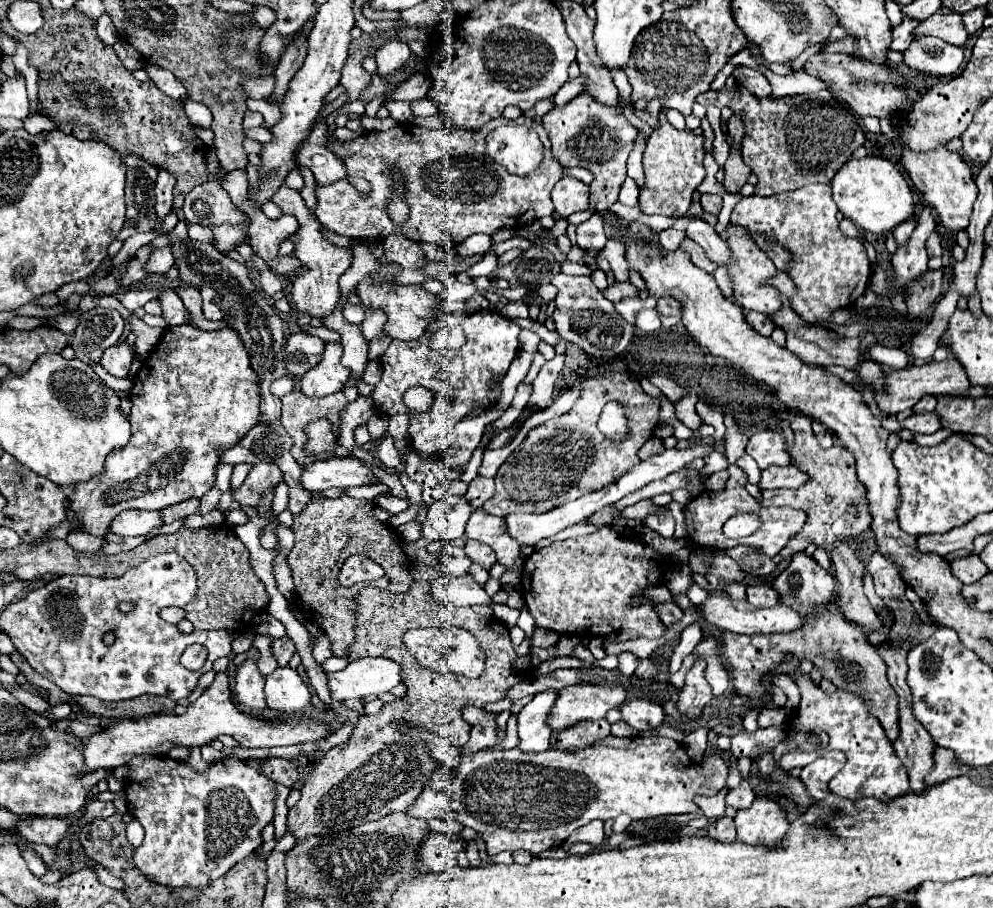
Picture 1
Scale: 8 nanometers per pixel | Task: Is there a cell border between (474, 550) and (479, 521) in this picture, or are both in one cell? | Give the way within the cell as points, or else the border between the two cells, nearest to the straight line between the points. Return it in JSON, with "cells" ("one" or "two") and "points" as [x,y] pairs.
{"cells":"two","points":[[465,538],[476,539],[477,541],[481,541],[481,543],[488,545],[495,552],[497,562]]}

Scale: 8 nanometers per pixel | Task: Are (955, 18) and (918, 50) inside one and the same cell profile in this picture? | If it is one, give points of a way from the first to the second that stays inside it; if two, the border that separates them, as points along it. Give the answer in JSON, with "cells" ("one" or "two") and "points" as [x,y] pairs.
{"cells":"two","points":[[912,38],[919,38],[922,36],[937,37],[937,39],[946,41],[951,45],[956,45],[957,47],[964,48]]}

